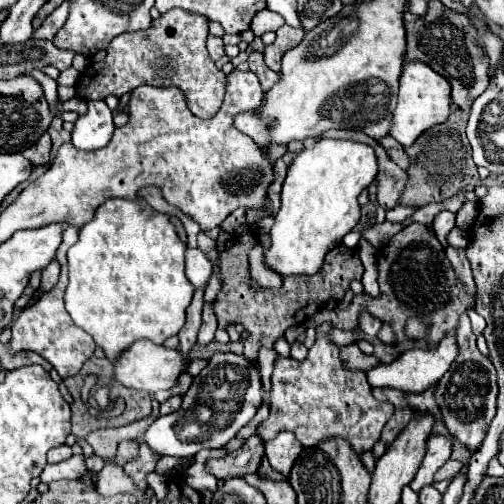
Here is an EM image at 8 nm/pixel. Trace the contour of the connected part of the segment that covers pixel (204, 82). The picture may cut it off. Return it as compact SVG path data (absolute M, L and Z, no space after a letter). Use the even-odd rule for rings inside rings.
M171 9L159 19L153 19L147 31L123 33L107 47L107 57L101 63L89 63L79 77L77 97L79 99L105 99L107 95L125 95L139 85L155 87L179 87L185 93L189 111L201 119L211 119L225 95L227 75L215 67L209 57L205 39L209 35L207 19L203 15Z

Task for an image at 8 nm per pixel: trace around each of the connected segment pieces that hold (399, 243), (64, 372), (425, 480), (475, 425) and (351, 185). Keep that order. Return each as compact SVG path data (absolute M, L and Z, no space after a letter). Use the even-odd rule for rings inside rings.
M411 223L395 237L391 237L389 243L383 247L383 253L377 253L377 267L379 267L379 287L381 287L379 297L371 297L371 295L361 295L361 299L353 297L351 307L347 311L321 309L309 317L307 325L317 327L321 325L321 321L331 319L335 327L351 329L355 327L359 313L367 311L369 315L393 327L399 341L395 355L401 355L403 351L413 347L433 347L437 339L441 339L447 331L453 329L453 323L457 323L457 315L461 315L461 311L469 307L469 295L465 295L465 291L457 283L453 267L445 257L443 245L439 243L437 237L433 237L429 227L425 227L423 223ZM409 317L415 317L427 325L425 337L407 339L405 325Z
M69 225L65 227L63 231L63 243L61 247L57 249L57 261L61 263L61 277L59 277L59 283L49 291L49 293L43 293L41 299L29 307L29 309L23 309L19 313L19 317L11 323L11 331L13 331L13 337L9 341L9 351L15 355L15 353L21 353L21 351L33 351L33 353L39 353L43 359L47 359L55 369L57 373L65 379L65 377L71 377L71 375L77 375L79 369L83 367L83 363L93 355L95 351L95 341L93 337L83 331L81 327L77 327L73 323L73 319L69 317L67 309L65 309L65 287L67 287L67 249L77 241L77 235L79 235L79 229Z
M433 435L427 439L427 453L425 459L415 475L415 479L411 481L411 489L419 491L423 485L433 483L433 475L435 471L451 457L451 443L449 439L441 439L441 435Z
M467 311L459 317L459 323L455 327L455 337L457 337L457 347L459 353L455 361L451 363L449 371L439 379L437 389L435 389L435 401L441 409L443 421L461 443L465 443L469 449L479 449L491 419L495 417L495 401L497 401L497 373L489 357L481 355L477 345L475 345L475 335L471 331L471 323L467 317Z
M317 139L289 165L281 191L281 209L271 229L271 249L265 259L279 275L313 275L323 257L359 223L357 197L377 177L377 155L367 143L347 139Z

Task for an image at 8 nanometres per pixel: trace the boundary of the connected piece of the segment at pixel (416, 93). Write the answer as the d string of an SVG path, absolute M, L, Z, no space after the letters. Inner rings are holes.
M405 63L403 73L399 77L399 101L393 113L393 125L389 135L397 139L403 147L409 147L423 131L431 129L437 123L445 123L451 109L451 95L447 79L441 79L431 67L425 63Z

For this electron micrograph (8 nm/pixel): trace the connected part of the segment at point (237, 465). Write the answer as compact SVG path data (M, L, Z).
M253 435L243 443L243 447L239 451L229 453L221 459L209 459L207 471L221 481L233 479L233 477L243 477L247 473L257 473L263 455L265 453L263 453L261 437Z

